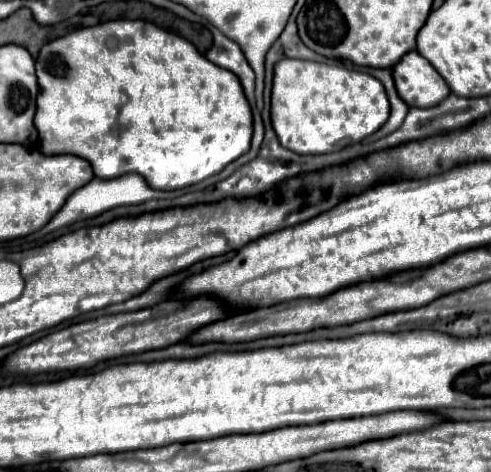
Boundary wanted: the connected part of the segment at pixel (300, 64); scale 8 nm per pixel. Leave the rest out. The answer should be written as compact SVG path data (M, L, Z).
M282 58L274 64L270 114L284 148L296 154L326 154L374 134L388 120L390 104L382 82L370 74L324 62Z

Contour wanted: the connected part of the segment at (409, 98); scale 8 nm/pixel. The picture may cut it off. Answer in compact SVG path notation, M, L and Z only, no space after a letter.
M418 52L404 54L404 58L392 68L392 78L398 96L408 106L430 108L450 94L444 78L440 78L440 74L432 70L432 64Z

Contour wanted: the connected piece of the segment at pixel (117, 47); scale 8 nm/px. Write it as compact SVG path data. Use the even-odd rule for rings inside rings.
M108 20L90 28L78 28L72 30L52 42L48 42L38 58L36 58L36 74L38 74L38 98L36 98L36 116L34 116L34 126L38 130L40 138L40 152L46 156L72 154L78 158L84 158L90 162L94 176L98 178L118 178L120 174L130 174L122 170L132 170L134 174L140 174L148 186L154 190L178 190L186 188L192 184L202 182L204 178L210 178L218 172L224 170L226 164L236 160L238 156L246 154L250 148L250 138L252 138L252 112L250 106L244 98L244 92L240 90L240 82L236 82L234 74L228 74L228 70L220 70L220 66L212 66L194 44L184 40L178 34L172 34L168 30L158 28L152 22L144 20Z

